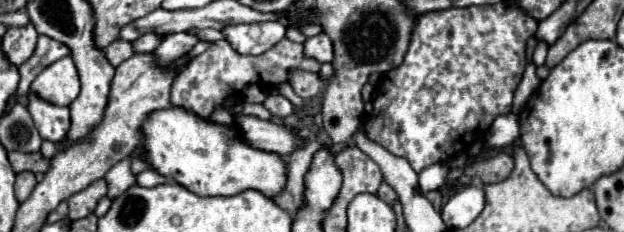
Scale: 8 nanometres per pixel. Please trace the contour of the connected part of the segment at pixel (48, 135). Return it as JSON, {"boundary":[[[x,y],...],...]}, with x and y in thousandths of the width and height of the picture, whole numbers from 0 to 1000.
{"boundary":[[[48,405],[45,474],[54,509],[54,534],[67,586],[67,603],[96,621],[109,595],[112,474],[106,457],[87,457],[74,431],[64,431],[58,405]]]}

